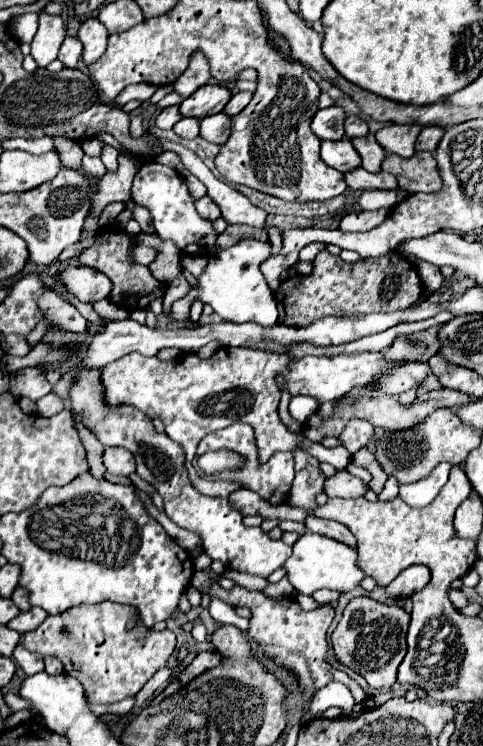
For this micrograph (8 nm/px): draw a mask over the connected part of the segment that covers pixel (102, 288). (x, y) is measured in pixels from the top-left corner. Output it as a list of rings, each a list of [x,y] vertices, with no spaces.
[[[66,266],[58,274],[58,280],[80,302],[90,302],[90,304],[108,298],[110,290],[112,290],[110,278],[88,266]]]

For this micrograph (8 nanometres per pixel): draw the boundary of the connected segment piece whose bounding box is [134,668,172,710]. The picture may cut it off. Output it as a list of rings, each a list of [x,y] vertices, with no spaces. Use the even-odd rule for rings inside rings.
[[[162,668],[162,670],[158,670],[152,678],[150,678],[150,682],[142,688],[142,692],[136,696],[136,706],[134,706],[134,710],[140,710],[142,706],[144,706],[144,702],[170,678],[170,674],[172,674],[172,670],[170,668]]]

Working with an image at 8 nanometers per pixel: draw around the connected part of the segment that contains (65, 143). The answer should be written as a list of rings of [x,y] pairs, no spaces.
[[[55,136],[52,138],[55,144],[56,150],[60,152],[60,160],[66,168],[78,168],[80,166],[80,160],[84,156],[84,151],[80,148],[79,142],[72,142],[68,138],[60,138]]]

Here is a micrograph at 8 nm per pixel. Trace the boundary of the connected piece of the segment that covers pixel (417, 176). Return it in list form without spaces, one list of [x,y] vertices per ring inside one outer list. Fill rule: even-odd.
[[[416,152],[412,158],[388,154],[382,162],[382,170],[396,176],[398,186],[410,194],[436,192],[442,186],[436,158],[430,152]]]

